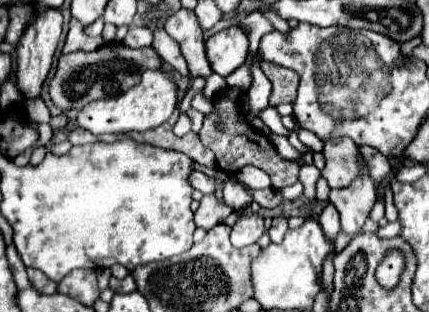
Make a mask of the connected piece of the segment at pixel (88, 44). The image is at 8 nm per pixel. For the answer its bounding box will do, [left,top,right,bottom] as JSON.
[63,19,103,53]

